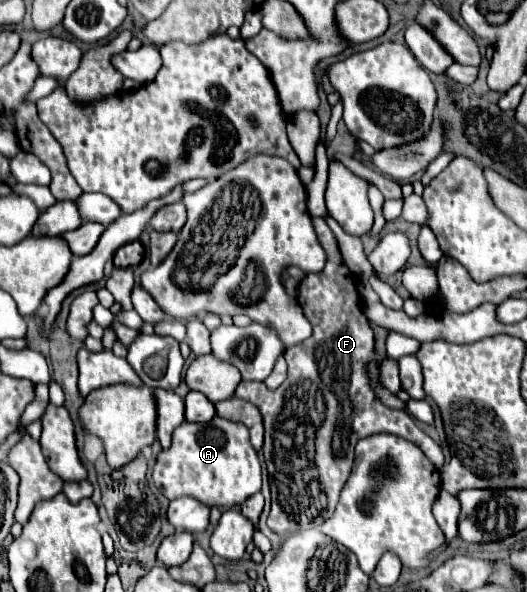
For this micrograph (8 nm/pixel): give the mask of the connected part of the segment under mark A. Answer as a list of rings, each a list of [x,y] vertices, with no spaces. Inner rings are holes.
[[[214,416],[210,422],[184,422],[174,430],[172,446],[158,454],[152,480],[168,498],[198,496],[208,506],[236,506],[260,492],[262,468],[244,424]]]

